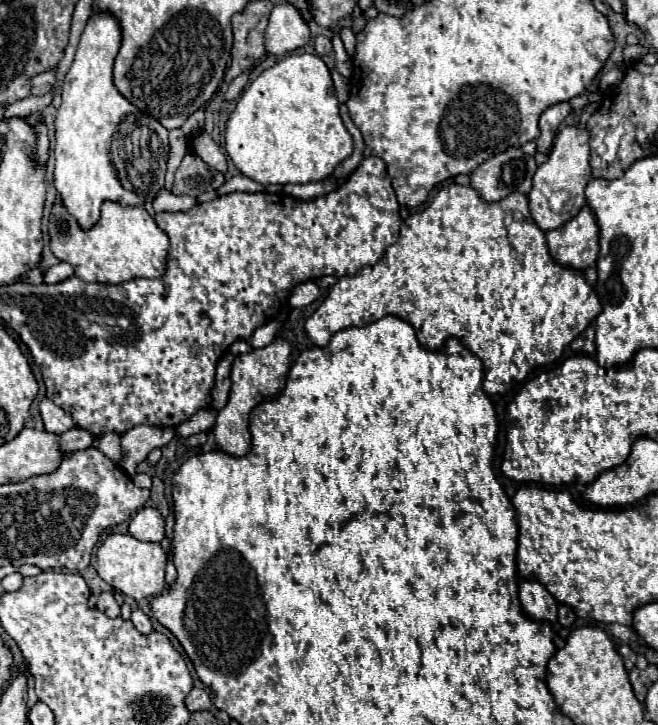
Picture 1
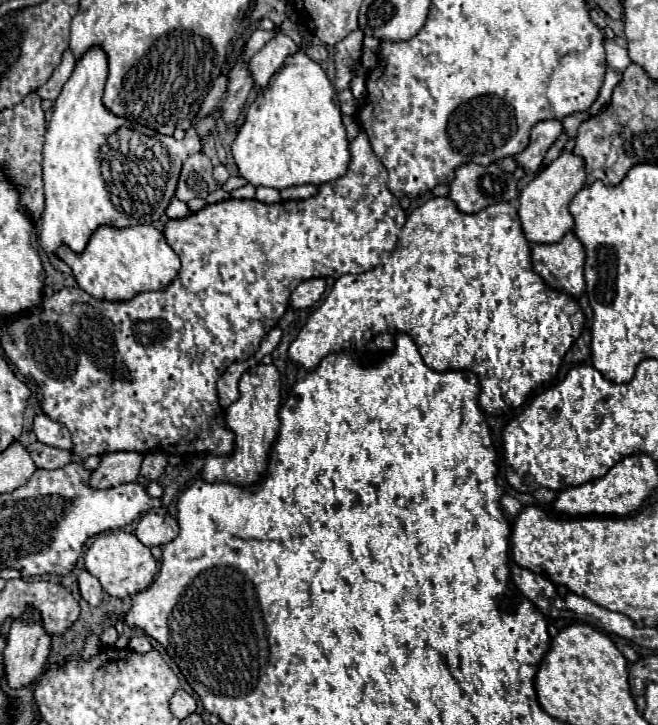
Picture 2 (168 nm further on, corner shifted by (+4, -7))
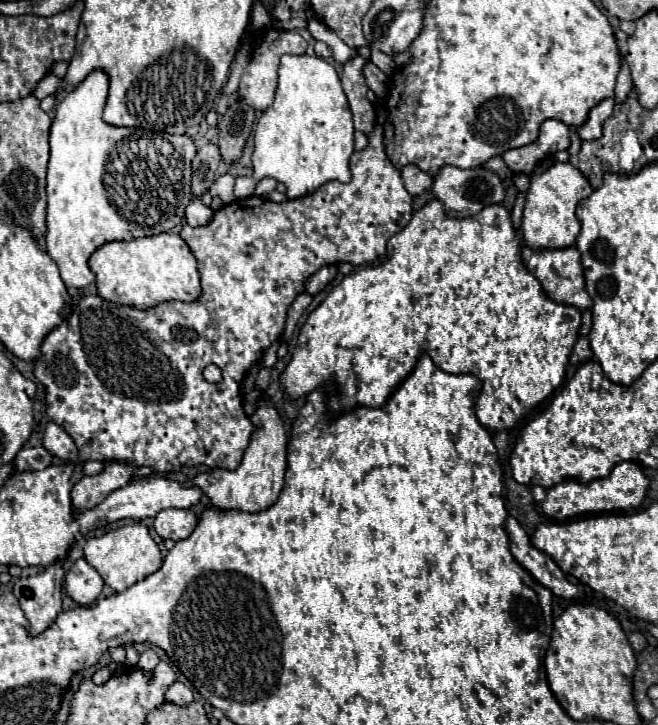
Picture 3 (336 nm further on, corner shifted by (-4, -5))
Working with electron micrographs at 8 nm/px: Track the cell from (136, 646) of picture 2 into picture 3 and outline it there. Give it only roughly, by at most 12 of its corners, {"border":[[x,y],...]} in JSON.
{"border":[[145,649],[137,667],[147,675],[157,665],[159,657],[155,651]]}

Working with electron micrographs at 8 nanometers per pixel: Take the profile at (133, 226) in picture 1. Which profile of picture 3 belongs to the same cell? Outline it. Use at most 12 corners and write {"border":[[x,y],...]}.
{"border":[[173,233],[109,241],[89,257],[103,299],[195,301],[197,261]]}

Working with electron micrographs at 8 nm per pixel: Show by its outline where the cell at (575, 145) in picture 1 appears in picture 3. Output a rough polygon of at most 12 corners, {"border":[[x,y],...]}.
{"border":[[571,163],[531,175],[521,237],[575,245],[575,207],[593,187]]}

